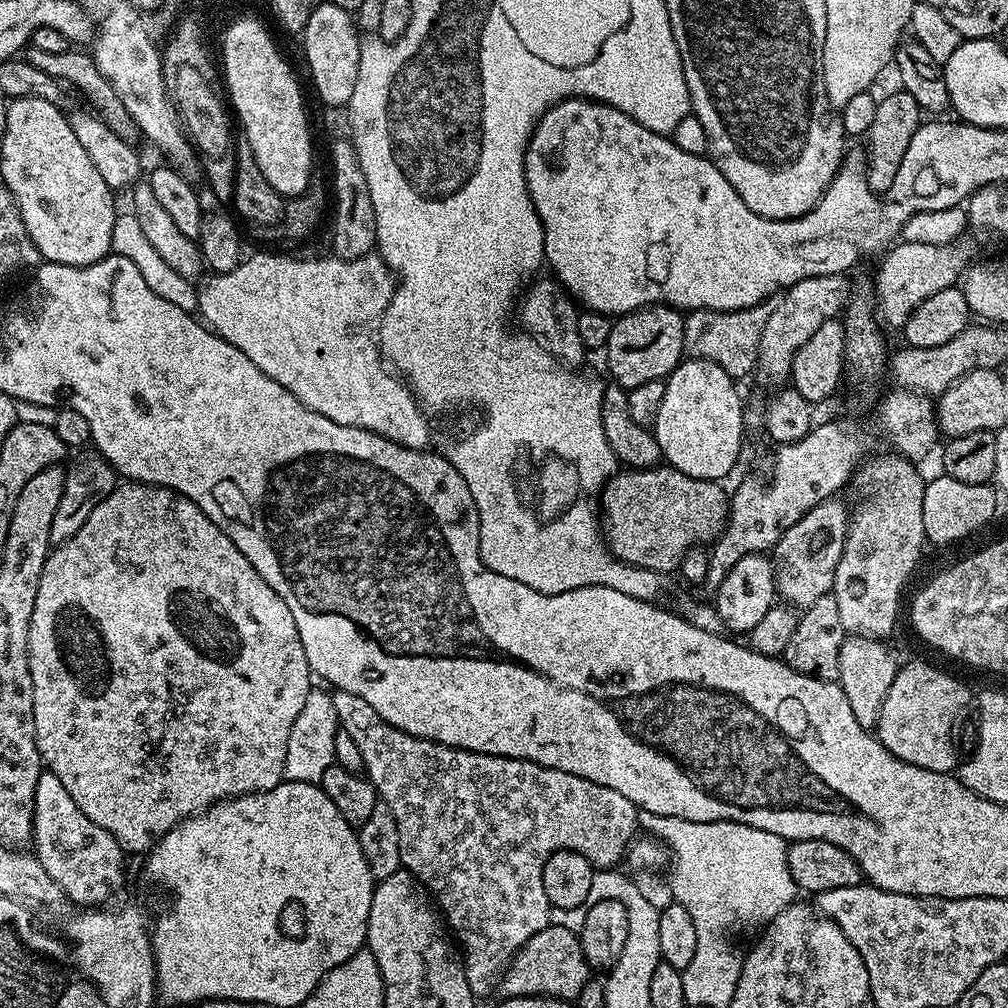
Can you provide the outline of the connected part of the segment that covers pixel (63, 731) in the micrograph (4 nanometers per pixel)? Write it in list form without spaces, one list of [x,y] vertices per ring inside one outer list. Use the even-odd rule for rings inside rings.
[[[120,482],[112,493],[102,498],[90,516],[86,518],[85,524],[73,537],[65,541],[64,544],[53,547],[48,553],[48,561],[42,570],[42,582],[38,582],[38,598],[34,598],[34,614],[30,614],[30,634],[28,635],[28,661],[30,662],[30,678],[32,679],[32,689],[34,690],[34,730],[36,731],[36,745],[40,751],[40,759],[43,767],[52,772],[66,786],[66,791],[70,793],[70,798],[78,802],[78,810],[90,818],[106,834],[110,834],[118,842],[118,846],[124,849],[125,853],[141,852],[147,854],[152,847],[162,839],[175,824],[181,824],[188,816],[195,816],[197,812],[216,804],[219,800],[232,800],[235,796],[248,796],[252,792],[265,792],[274,790],[284,780],[284,767],[286,766],[286,746],[290,742],[290,730],[294,726],[294,721],[298,719],[298,714],[302,714],[302,705],[306,703],[306,694],[313,691],[314,673],[306,662],[306,650],[302,650],[302,638],[298,638],[298,626],[294,626],[294,614],[290,614],[290,606],[278,598],[278,594],[250,566],[246,554],[226,538],[226,534],[190,498],[178,494],[169,488],[159,488],[153,484],[138,484],[135,482]]]

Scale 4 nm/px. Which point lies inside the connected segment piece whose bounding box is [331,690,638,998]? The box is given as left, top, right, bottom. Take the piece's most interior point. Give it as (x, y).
(476, 830)

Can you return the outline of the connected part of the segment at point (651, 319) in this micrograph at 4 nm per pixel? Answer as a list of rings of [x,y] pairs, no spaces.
[[[654,304],[647,308],[638,308],[635,312],[625,312],[612,325],[606,355],[608,355],[608,372],[612,375],[609,377],[615,383],[621,384],[623,388],[642,386],[642,382],[664,380],[686,356],[684,350],[684,316],[681,309],[669,308],[667,304]]]

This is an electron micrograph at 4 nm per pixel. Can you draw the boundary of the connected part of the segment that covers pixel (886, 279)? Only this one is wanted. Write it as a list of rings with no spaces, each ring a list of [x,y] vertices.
[[[960,238],[951,244],[897,242],[883,253],[881,260],[884,261],[876,272],[874,299],[879,319],[889,329],[903,329],[912,311],[930,298],[930,294],[953,287],[963,277],[973,259],[972,248],[965,240]]]

